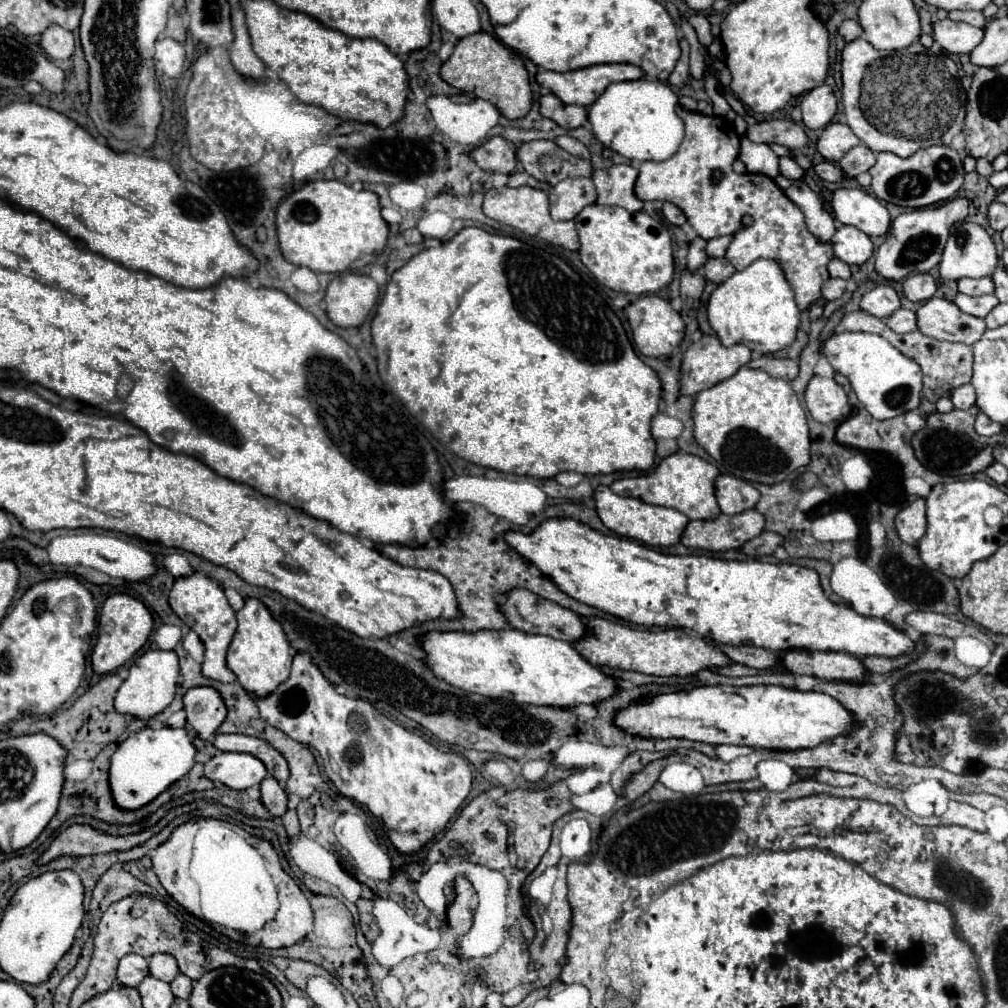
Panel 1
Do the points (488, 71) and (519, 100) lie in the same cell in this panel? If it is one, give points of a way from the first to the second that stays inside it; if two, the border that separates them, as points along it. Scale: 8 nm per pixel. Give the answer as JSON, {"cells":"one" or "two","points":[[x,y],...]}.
{"cells":"one","points":[[521,83]]}

